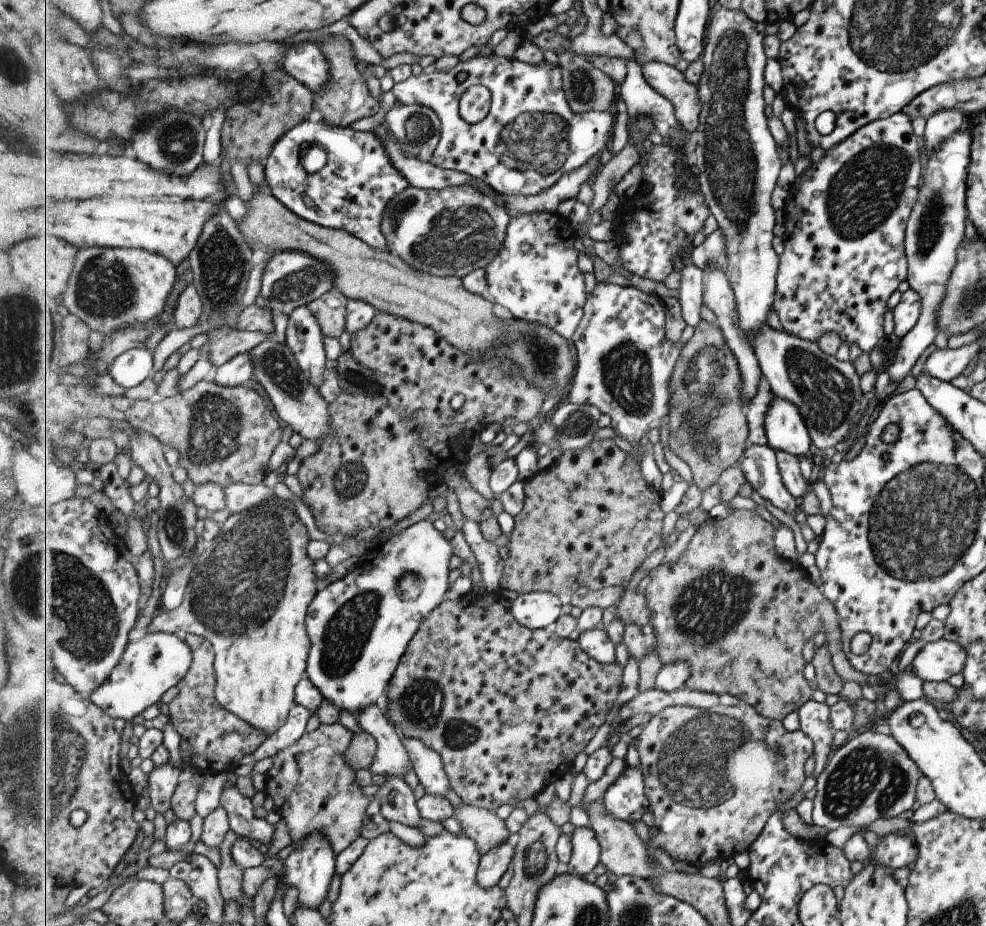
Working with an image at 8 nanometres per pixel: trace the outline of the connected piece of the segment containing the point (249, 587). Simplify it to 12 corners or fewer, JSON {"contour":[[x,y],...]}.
{"contour":[[283,501],[232,513],[147,632],[213,643],[218,701],[272,737],[321,589]]}

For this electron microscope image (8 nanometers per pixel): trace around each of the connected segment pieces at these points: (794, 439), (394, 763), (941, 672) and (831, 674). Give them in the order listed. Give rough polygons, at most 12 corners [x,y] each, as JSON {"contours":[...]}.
{"contours":[[[775,395],[768,447],[804,459],[812,444],[797,405]],[[380,703],[361,709],[358,724],[378,740],[373,774],[405,776],[411,760]],[[941,638],[910,665],[925,684],[961,672],[966,650]],[[825,644],[814,650],[809,667],[814,688],[838,695],[842,680]]]}

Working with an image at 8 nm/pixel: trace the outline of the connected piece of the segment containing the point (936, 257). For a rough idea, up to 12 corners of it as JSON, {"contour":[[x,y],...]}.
{"contour":[[970,133],[928,156],[904,230],[915,326],[884,370],[899,383],[937,332],[966,225]]}

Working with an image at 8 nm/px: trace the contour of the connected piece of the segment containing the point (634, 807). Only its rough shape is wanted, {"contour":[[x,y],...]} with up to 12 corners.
{"contour":[[641,767],[627,772],[603,800],[608,813],[633,823],[650,810]]}

